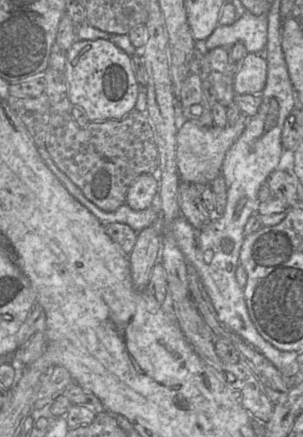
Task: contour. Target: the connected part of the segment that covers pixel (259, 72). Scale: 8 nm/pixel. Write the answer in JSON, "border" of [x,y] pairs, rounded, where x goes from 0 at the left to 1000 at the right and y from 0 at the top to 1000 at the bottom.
{"border":[[[818,121],[772,172],[779,215],[861,215],[881,181],[881,140],[842,121]]]}

